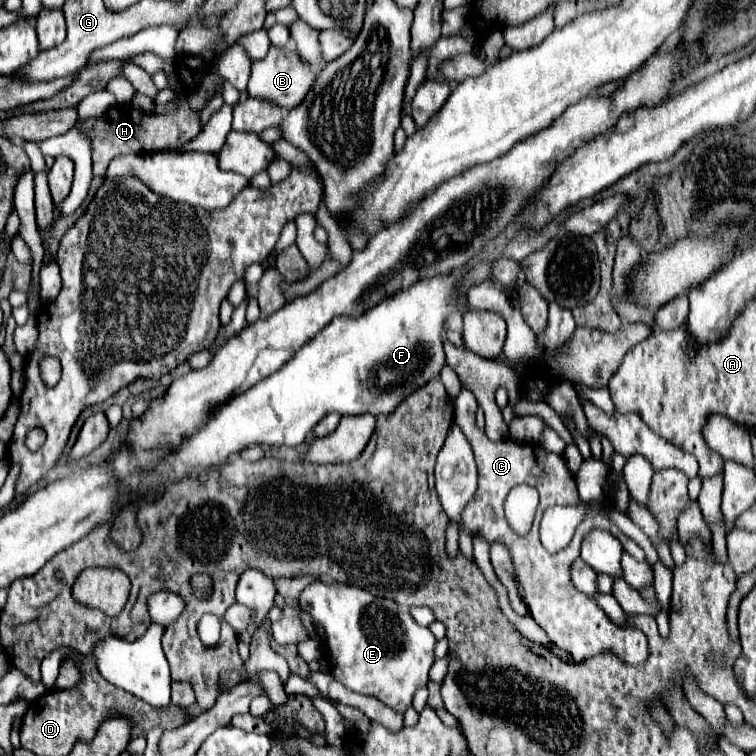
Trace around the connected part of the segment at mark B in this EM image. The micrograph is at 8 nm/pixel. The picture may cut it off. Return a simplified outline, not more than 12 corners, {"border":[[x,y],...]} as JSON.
{"border":[[271,46],[253,62],[249,96],[291,110],[317,72],[295,50]]}

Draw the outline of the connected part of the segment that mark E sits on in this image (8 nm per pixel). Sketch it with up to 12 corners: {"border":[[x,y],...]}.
{"border":[[313,582],[333,676],[399,712],[437,638],[397,602]]}

